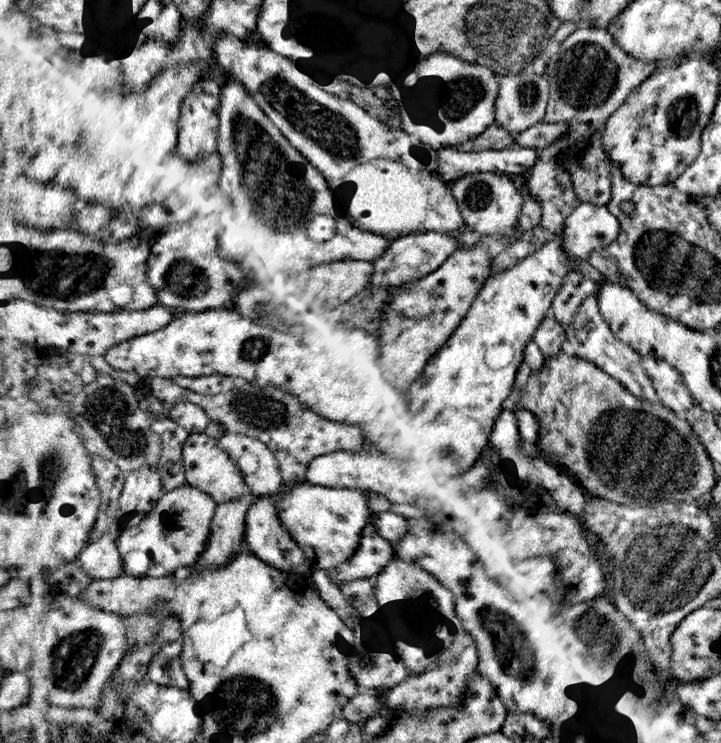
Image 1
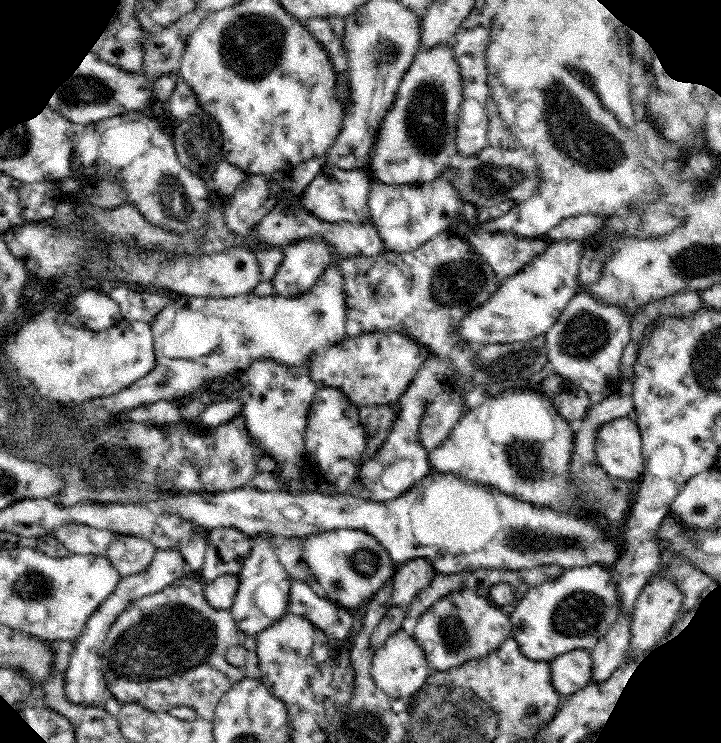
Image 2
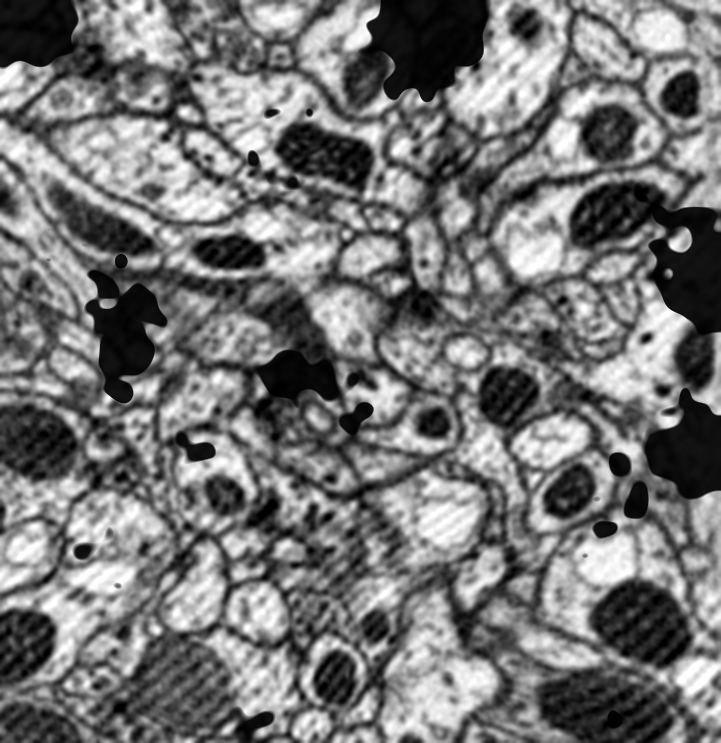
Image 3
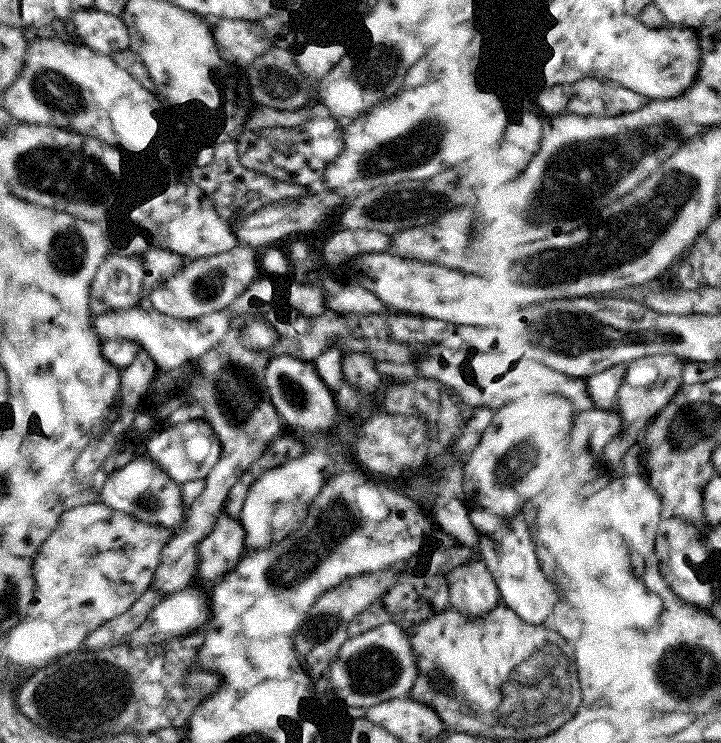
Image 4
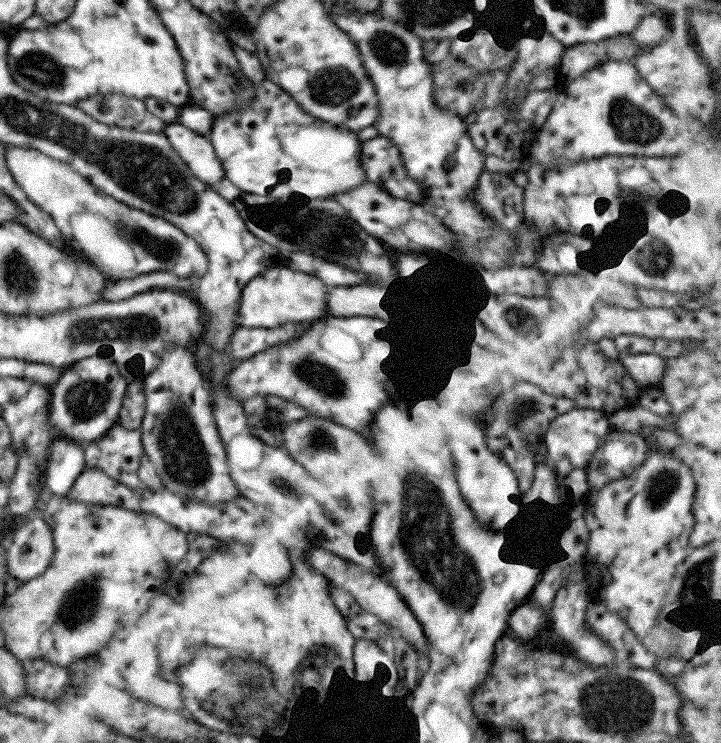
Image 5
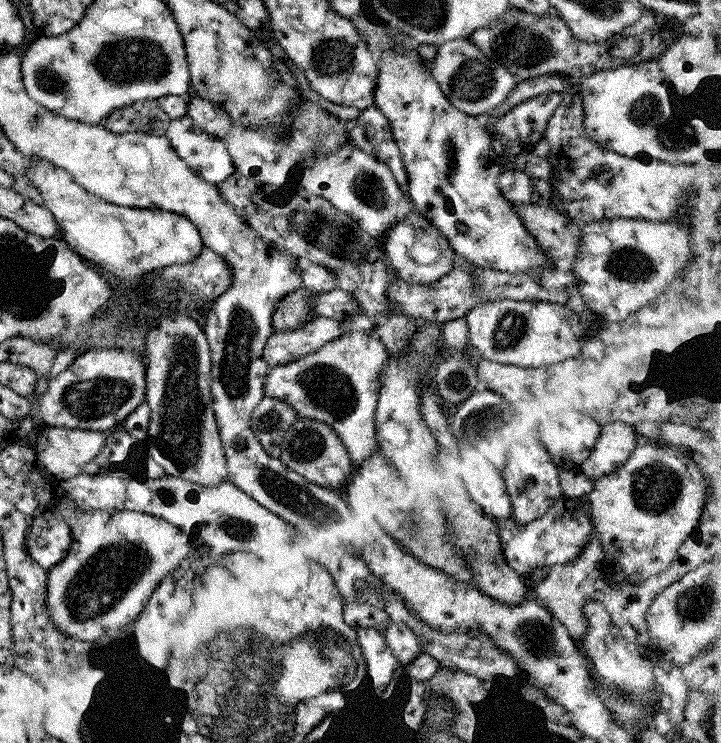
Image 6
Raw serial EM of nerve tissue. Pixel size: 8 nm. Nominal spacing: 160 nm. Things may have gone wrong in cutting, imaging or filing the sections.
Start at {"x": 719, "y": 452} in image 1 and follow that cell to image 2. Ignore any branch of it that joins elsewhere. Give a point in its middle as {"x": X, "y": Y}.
{"x": 76, "y": 538}

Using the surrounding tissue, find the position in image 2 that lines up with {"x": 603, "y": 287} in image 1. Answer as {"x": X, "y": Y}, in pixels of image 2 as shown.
{"x": 210, "y": 580}

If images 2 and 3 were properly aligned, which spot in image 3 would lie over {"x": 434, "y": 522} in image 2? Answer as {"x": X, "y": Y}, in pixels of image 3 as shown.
{"x": 309, "y": 528}

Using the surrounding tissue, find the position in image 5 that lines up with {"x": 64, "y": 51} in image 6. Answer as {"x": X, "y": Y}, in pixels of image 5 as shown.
{"x": 59, "y": 46}

